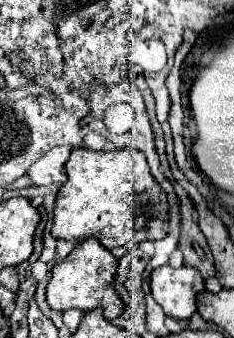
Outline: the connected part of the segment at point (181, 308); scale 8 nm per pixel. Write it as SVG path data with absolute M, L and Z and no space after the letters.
M158 267L150 277L152 297L174 319L190 319L196 313L196 295L206 289L202 275L192 267Z

